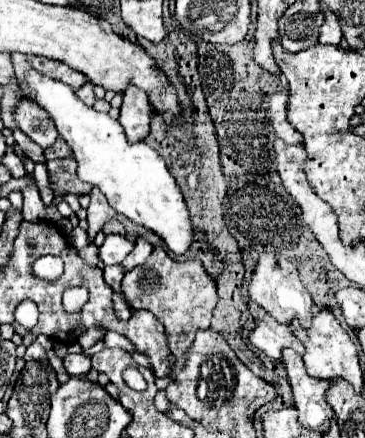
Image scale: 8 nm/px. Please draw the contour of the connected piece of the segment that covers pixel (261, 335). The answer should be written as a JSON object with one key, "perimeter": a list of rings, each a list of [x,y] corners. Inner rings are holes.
{"perimeter":[[[264,315],[250,333],[250,343],[264,351],[270,359],[280,359],[284,347],[292,347],[296,353],[304,353],[302,343],[296,339],[288,323],[278,323],[272,315]]]}

